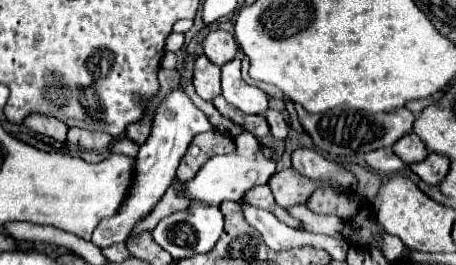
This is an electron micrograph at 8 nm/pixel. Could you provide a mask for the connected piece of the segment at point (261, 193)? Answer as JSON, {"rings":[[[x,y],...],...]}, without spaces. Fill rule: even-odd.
{"rings":[[[266,184],[248,190],[248,192],[244,194],[244,200],[242,200],[242,202],[244,202],[244,204],[250,204],[250,206],[256,206],[256,208],[264,208],[264,210],[268,210],[268,212],[274,212],[274,214],[276,214],[282,222],[286,222],[288,226],[300,228],[300,222],[294,220],[292,216],[288,216],[288,212],[286,212],[284,208],[280,208],[280,206],[276,204],[276,200],[272,200],[272,190],[270,190]]]}

